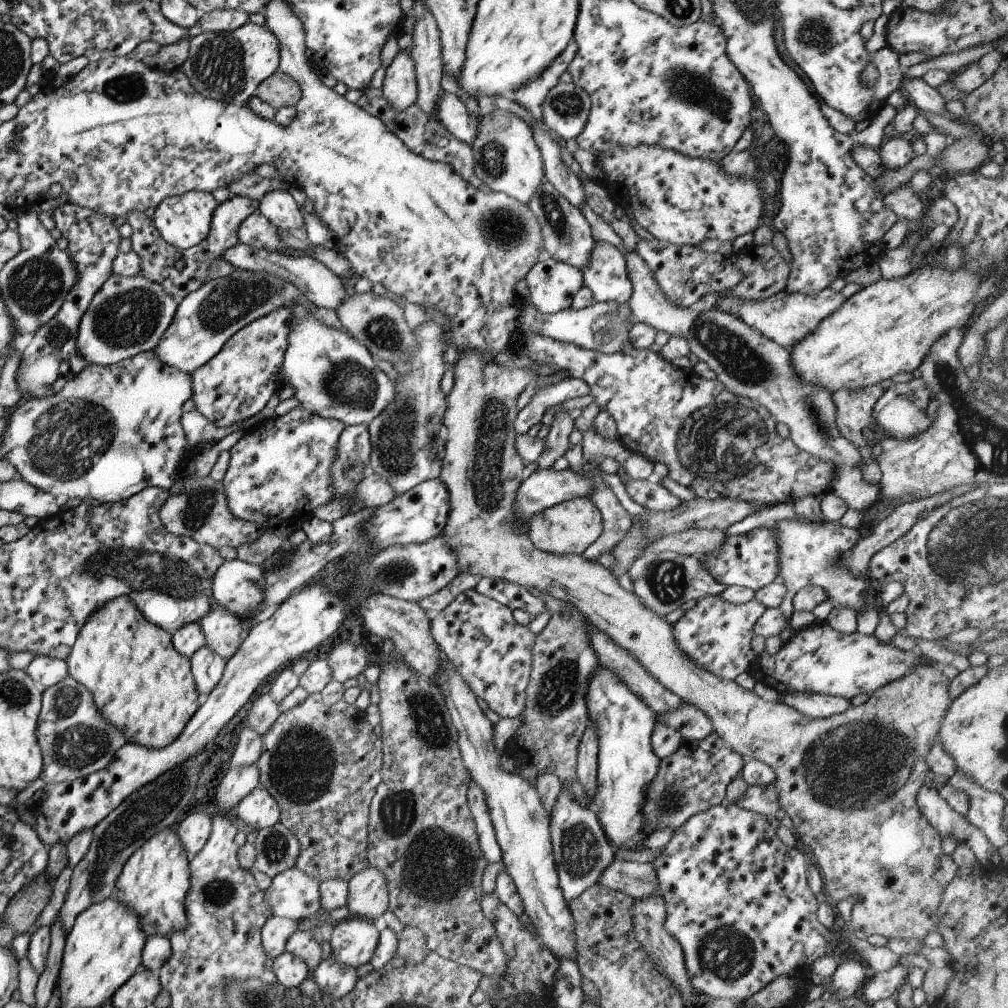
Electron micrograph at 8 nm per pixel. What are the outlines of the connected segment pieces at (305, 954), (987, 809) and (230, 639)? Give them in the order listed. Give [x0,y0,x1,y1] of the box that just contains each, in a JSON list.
[[285,931,321,986],[947,768,1004,848],[198,605,241,662]]

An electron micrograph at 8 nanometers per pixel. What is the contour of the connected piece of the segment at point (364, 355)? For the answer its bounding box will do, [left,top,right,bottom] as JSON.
[281,305,395,426]

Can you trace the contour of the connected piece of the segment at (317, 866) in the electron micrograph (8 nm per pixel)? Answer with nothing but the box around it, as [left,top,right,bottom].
[255,678,382,884]

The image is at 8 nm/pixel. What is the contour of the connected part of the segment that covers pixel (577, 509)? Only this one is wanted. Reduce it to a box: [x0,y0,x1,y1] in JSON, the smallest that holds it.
[525,497,602,555]

